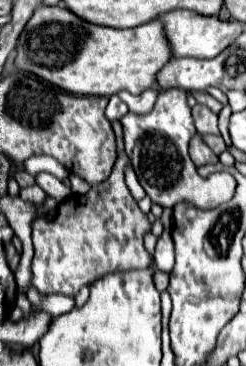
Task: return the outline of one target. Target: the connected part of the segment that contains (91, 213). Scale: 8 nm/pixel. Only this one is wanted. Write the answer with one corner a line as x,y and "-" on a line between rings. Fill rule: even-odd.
117,120
113,122
113,130
117,136
117,162
111,176
101,184
91,186
87,194
71,194
63,200
57,206
53,220
40,216
37,222
33,222
35,256
31,262
31,284
41,294
77,296
83,286
93,284
111,272
129,272
149,266
149,254
145,256
143,238
151,228
151,222
139,210
123,180
129,156
125,153
123,128
-
91,206
103,206
103,212
97,212
97,208

